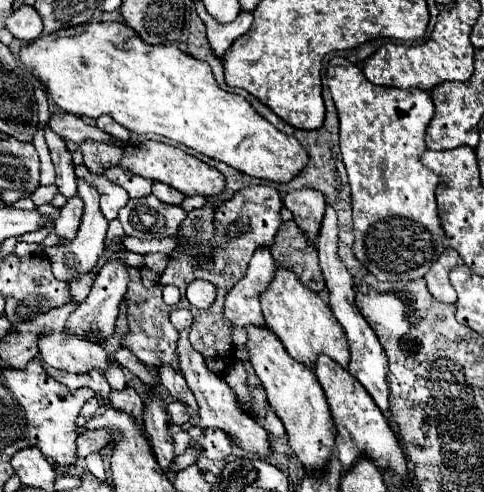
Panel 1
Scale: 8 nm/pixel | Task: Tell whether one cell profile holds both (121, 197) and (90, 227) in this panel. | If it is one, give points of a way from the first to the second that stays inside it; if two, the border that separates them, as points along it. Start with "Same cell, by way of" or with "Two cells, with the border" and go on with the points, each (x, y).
Two cells, with the border (78, 178), (82, 178), (87, 184), (96, 188), (97, 192), (100, 192), (99, 203), (101, 212), (109, 221)

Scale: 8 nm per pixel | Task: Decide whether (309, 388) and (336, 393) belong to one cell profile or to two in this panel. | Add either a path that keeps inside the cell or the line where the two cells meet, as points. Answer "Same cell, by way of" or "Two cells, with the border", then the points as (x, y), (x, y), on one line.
Two cells, with the border (312, 367), (327, 397), (327, 404), (329, 404), (331, 418), (335, 425), (335, 454)

